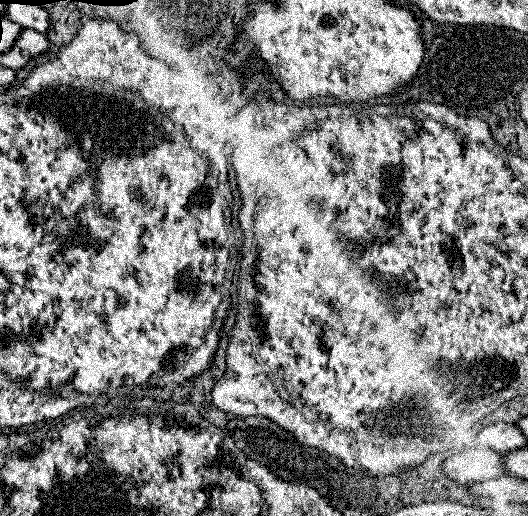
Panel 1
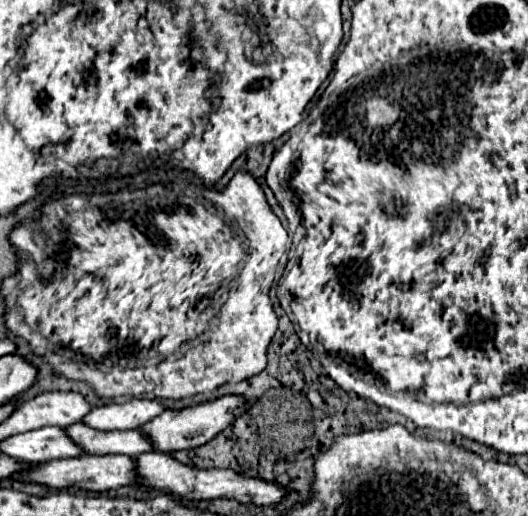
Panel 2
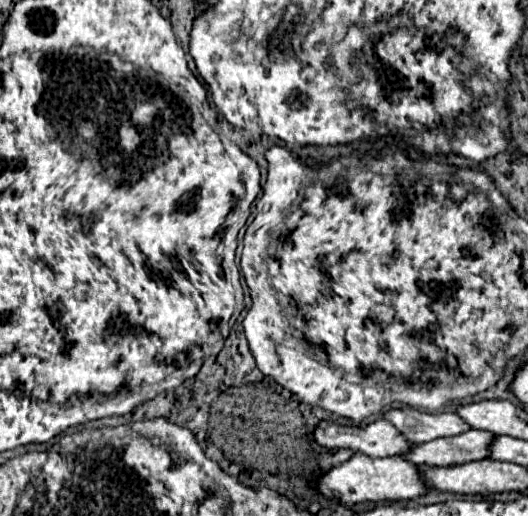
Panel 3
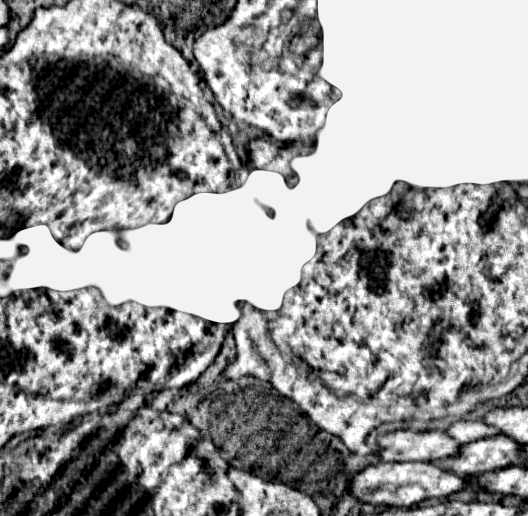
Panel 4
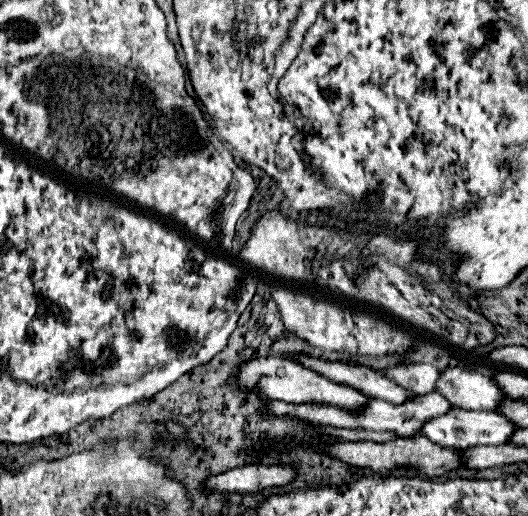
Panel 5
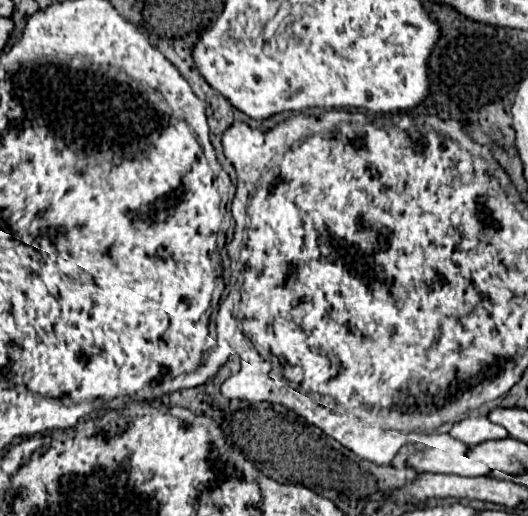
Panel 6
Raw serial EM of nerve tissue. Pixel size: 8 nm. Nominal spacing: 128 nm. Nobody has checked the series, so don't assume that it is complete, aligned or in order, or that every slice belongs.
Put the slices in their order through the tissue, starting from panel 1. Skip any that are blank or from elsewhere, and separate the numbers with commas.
1, 6, 4, 3, 2, 5

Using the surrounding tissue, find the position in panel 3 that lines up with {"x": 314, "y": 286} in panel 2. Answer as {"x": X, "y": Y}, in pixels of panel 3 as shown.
{"x": 213, "y": 286}

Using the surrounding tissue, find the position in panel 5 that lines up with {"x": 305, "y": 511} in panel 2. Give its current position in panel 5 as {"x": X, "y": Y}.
{"x": 227, "y": 500}

